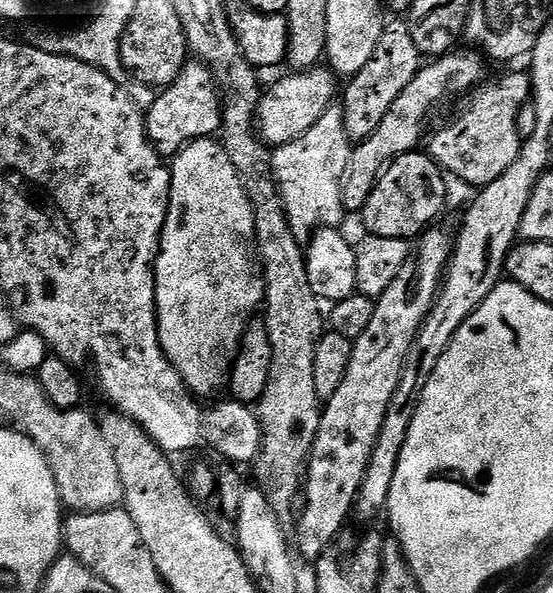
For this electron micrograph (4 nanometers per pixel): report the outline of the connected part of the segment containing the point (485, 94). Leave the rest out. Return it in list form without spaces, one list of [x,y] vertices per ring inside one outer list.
[[[526,71],[510,73],[491,85],[483,84],[469,98],[470,106],[447,129],[438,129],[431,137],[429,134],[430,156],[451,178],[459,177],[473,187],[500,179],[500,175],[504,175],[504,171],[516,163],[516,155],[524,140],[518,133],[520,107],[524,107],[531,97],[530,74]]]

